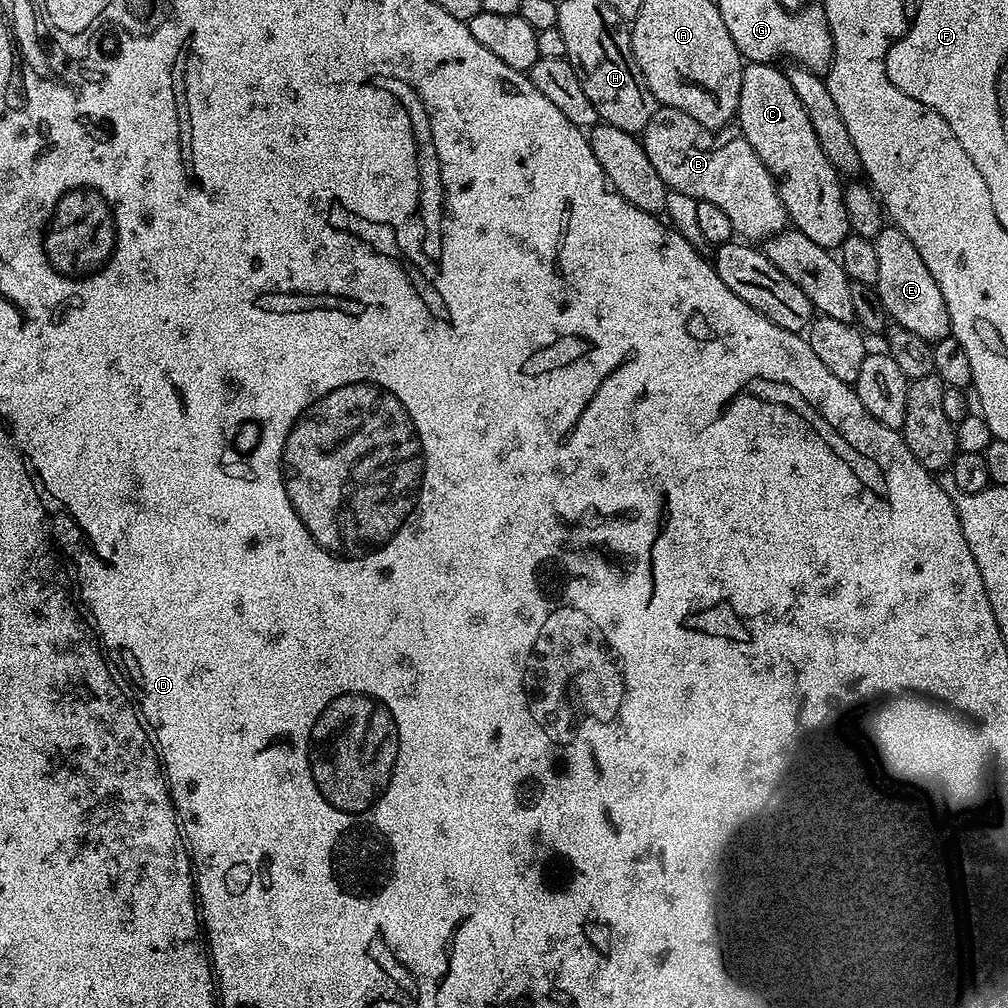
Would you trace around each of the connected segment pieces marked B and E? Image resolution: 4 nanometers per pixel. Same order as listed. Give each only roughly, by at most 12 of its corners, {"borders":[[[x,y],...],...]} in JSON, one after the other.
{"borders":[[[657,107],[642,133],[673,192],[714,202],[733,233],[789,227],[739,127]],[[901,228],[874,243],[887,315],[919,338],[952,331],[946,298]]]}

